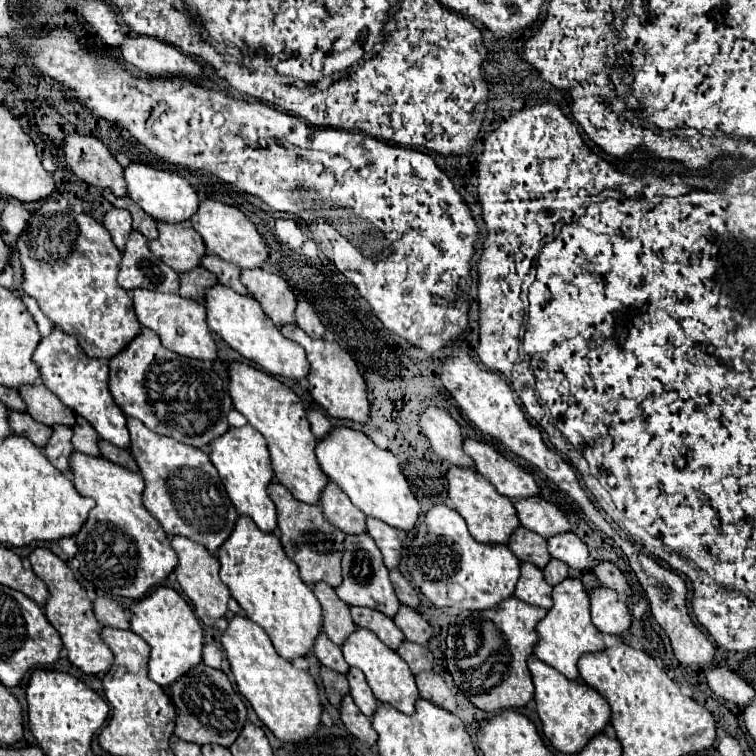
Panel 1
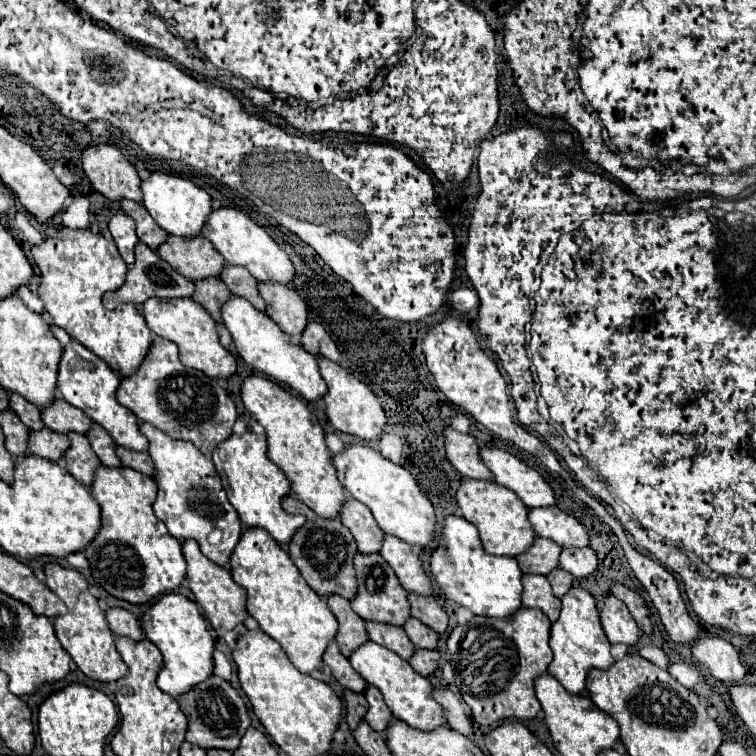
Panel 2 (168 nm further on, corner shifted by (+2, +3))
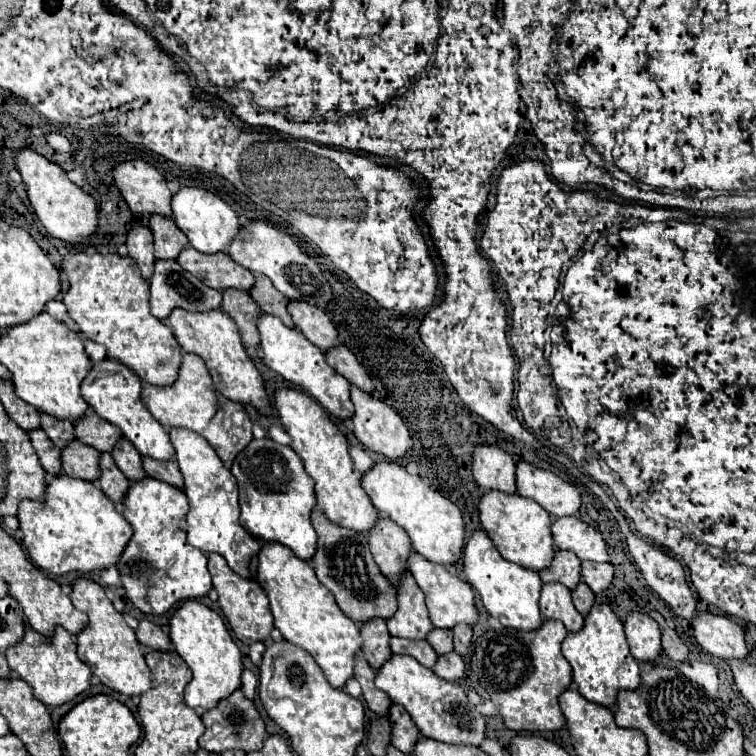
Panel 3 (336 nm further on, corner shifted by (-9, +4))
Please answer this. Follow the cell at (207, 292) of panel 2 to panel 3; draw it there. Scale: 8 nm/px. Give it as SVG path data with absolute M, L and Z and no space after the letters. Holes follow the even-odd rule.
M223 289L223 301L221 301L221 311L225 311L239 327L241 339L247 347L257 347L259 345L259 335L255 331L257 315L261 315L257 303L251 299L247 291L241 289Z

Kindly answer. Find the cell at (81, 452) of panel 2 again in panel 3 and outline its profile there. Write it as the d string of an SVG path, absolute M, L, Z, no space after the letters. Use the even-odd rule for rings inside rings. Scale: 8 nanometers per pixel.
M101 453L97 485L113 501L121 501L127 487L129 487L129 479L117 469L117 465L115 465L115 461L113 461L113 457L109 453Z

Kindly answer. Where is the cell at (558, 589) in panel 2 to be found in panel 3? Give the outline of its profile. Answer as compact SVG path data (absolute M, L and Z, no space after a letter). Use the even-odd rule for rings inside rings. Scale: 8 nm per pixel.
M579 581L579 585L571 591L571 597L573 597L573 605L577 607L579 613L587 613L591 609L591 603L595 601L595 593L587 587L587 583Z

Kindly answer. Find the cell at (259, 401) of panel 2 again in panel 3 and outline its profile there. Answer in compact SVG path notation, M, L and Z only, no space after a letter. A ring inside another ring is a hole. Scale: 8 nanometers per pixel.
M281 387L273 395L273 407L287 435L291 437L291 447L299 453L307 475L315 481L317 509L321 509L333 523L353 529L369 531L377 521L377 509L369 501L367 493L361 487L361 471L357 471L347 453L347 439L333 423L329 413L307 393Z

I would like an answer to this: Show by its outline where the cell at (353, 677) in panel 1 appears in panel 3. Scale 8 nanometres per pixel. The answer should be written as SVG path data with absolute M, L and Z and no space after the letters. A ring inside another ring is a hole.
M397 703L391 705L389 723L391 723L391 743L399 751L411 755L413 745L419 739L419 729L415 727L415 723L411 721L411 717L407 715L407 711L401 705L397 705Z

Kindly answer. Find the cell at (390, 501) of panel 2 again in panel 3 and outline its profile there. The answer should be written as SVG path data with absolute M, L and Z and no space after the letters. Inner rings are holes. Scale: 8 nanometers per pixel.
M379 461L363 475L361 485L377 511L407 531L411 545L419 555L441 565L455 563L461 557L465 531L459 507L425 485L417 475L407 473L407 469L395 461Z

